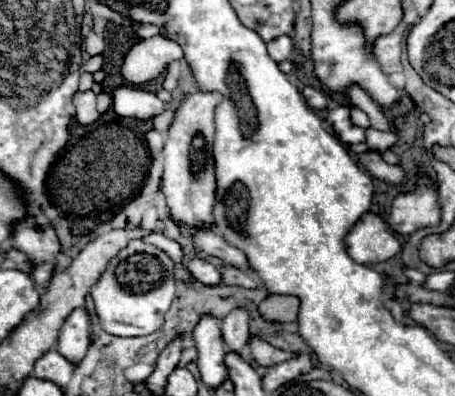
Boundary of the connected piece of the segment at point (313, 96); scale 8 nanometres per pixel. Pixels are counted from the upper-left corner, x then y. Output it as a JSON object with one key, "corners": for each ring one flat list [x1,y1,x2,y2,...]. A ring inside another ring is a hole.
{"corners":[[304,87,302,95,304,95,306,103,308,103,312,109,326,109,326,107,328,107,328,97,326,97,322,91,314,89,314,87]]}

